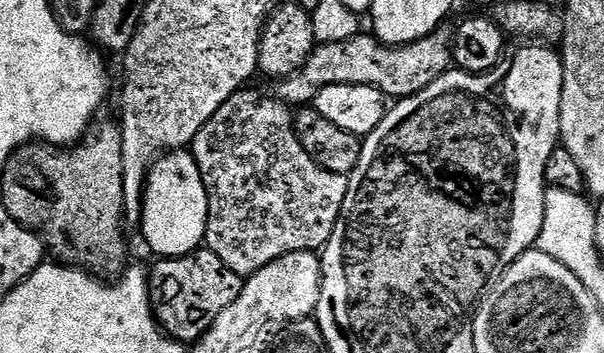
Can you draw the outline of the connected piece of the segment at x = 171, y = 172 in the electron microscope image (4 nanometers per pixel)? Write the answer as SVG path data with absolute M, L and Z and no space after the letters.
M172 151L150 166L143 190L142 225L143 237L159 259L184 257L204 244L207 196L205 183L201 183L201 171L197 171L197 163L190 152Z

